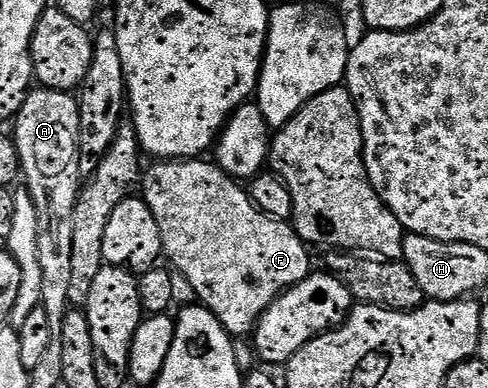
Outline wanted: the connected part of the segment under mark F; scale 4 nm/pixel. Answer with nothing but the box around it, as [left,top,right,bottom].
[140,158,311,337]

